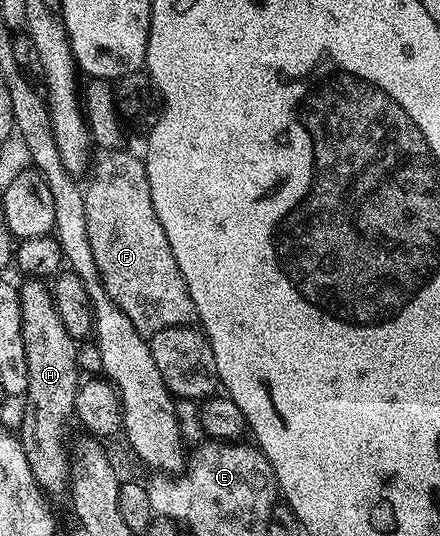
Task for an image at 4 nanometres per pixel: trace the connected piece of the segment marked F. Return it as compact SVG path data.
M109 150L101 154L98 160L96 157L83 184L86 238L90 242L91 254L94 255L102 286L106 288L110 299L127 318L131 318L140 332L152 334L162 332L164 328L184 328L197 320L195 302L179 270L179 262L175 262L175 254L171 250L171 242L167 242L163 222L159 222L159 214L155 214L155 202L151 198L144 159L125 151Z

